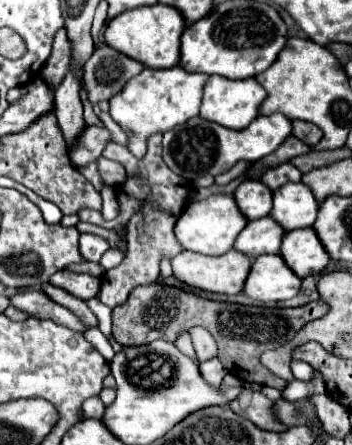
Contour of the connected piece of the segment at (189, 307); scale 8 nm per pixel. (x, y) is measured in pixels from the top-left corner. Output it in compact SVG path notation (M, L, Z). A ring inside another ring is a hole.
M153 282L149 286L137 286L127 302L113 308L113 338L121 346L135 346L143 342L153 342L155 338L167 338L175 342L181 330L189 330L193 326L207 328L219 346L219 360L223 362L225 370L241 378L243 382L255 382L261 386L273 386L283 390L287 386L285 380L271 374L261 364L261 354L287 344L293 336L311 320L323 318L329 312L329 306L321 300L309 302L299 308L263 308L263 306L241 306L233 302L217 302L193 292L185 292L179 286L167 286L163 282ZM253 316L255 316L255 330L253 330Z

